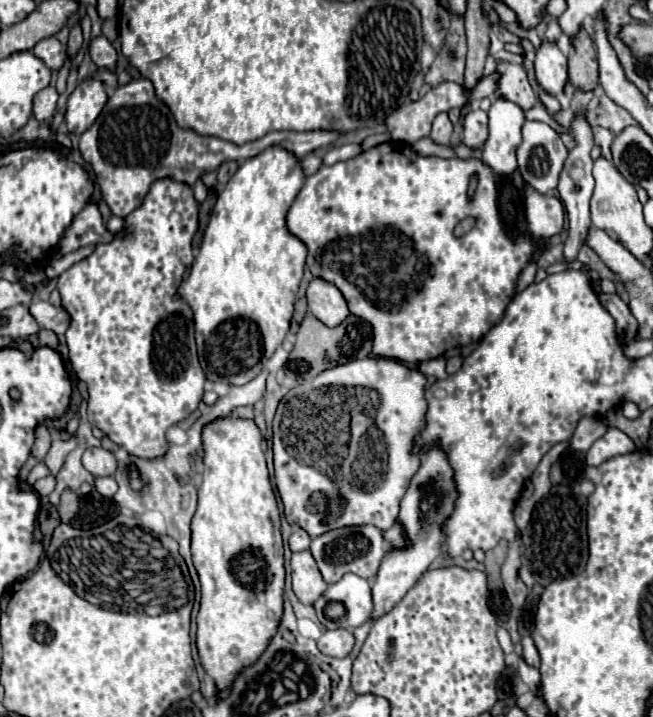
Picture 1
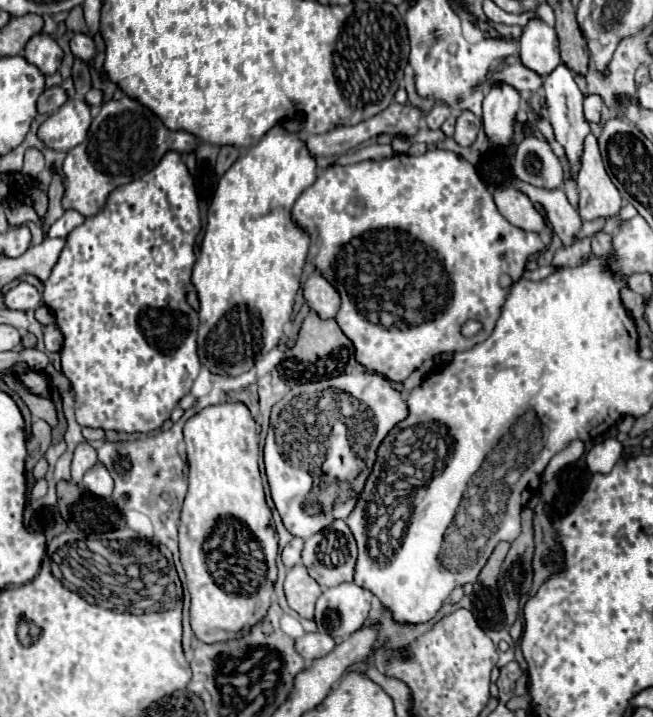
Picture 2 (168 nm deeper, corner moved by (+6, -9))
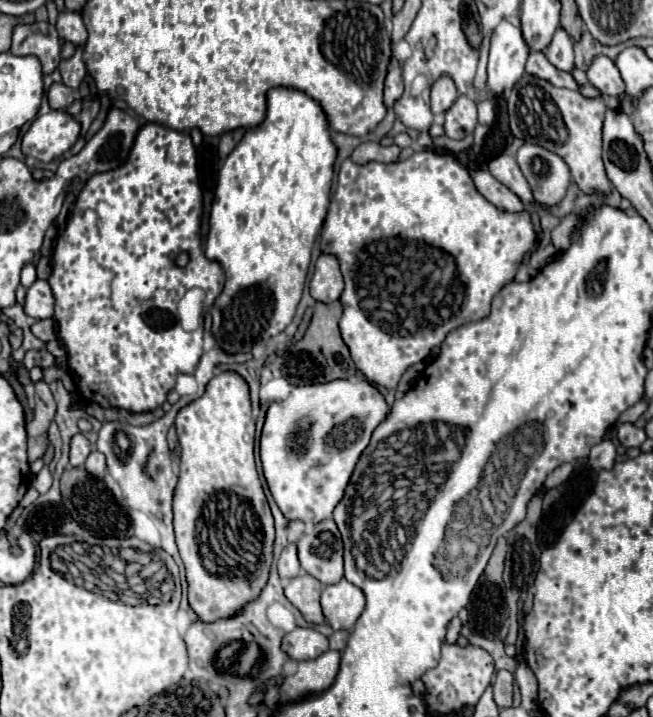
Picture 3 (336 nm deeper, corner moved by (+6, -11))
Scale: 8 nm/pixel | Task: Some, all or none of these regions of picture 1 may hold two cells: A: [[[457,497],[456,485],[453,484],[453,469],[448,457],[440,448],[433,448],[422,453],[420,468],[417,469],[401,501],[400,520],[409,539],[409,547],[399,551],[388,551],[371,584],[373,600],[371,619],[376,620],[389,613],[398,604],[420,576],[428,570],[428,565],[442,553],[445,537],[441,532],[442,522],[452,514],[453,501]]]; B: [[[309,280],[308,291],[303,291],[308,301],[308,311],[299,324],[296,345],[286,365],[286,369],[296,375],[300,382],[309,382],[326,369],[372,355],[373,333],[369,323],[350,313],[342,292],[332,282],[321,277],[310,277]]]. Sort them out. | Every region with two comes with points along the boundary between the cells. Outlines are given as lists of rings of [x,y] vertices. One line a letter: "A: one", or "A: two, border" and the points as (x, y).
A: one
B: two, border (308, 311), (331, 327), (338, 324), (348, 314), (351, 314)

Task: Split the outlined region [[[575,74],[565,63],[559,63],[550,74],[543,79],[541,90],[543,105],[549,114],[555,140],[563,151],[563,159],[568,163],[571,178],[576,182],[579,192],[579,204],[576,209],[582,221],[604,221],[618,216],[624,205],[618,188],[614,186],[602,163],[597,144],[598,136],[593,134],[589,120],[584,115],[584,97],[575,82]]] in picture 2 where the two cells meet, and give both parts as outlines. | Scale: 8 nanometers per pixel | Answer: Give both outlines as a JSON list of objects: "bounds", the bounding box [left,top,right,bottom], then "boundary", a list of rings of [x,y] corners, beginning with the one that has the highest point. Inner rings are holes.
[{"bounds":[541,63,592,181],"boundary":[[[559,63],[550,74],[543,79],[541,90],[543,105],[549,114],[549,121],[553,127],[555,140],[563,151],[563,159],[568,163],[571,178],[577,181],[580,167],[582,167],[583,146],[587,134],[592,132],[589,120],[584,115],[584,97],[575,82],[575,74],[565,63]]]},{"bounds":[576,132,624,221],"boundary":[[[593,132],[587,134],[583,146],[582,167],[576,181],[579,192],[576,209],[582,221],[606,221],[618,216],[624,205],[618,188],[610,180],[602,163],[597,139],[598,136]]]}]

